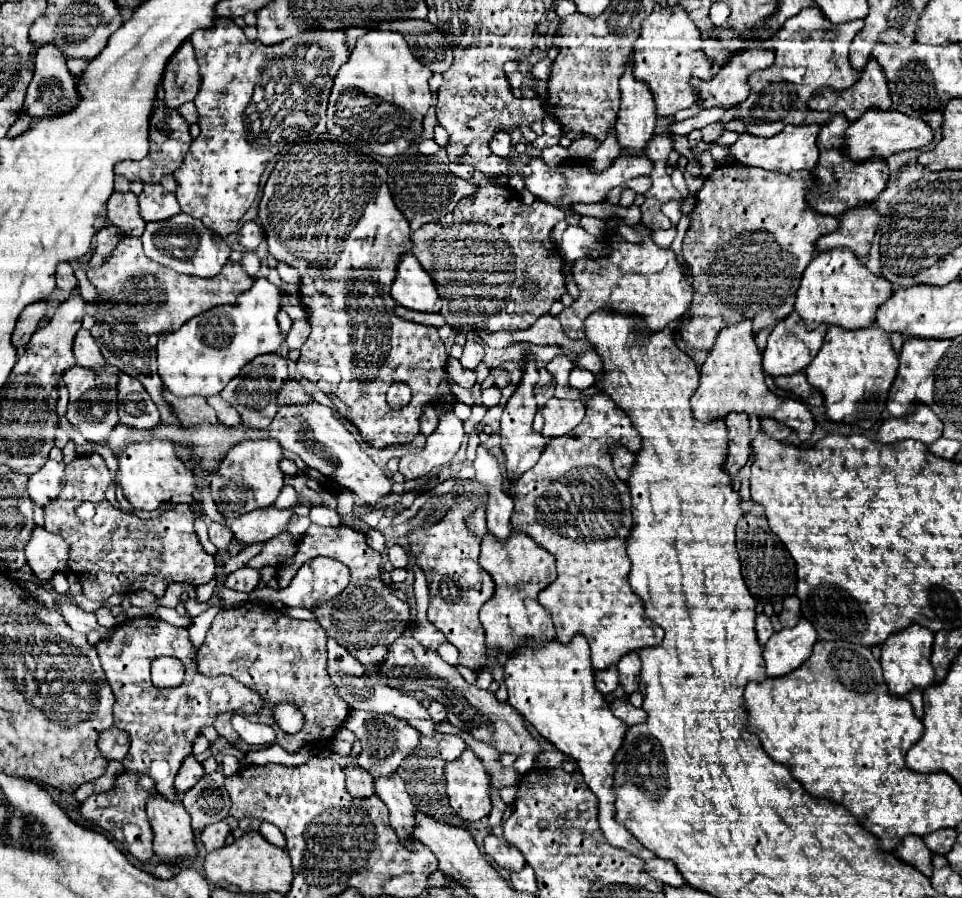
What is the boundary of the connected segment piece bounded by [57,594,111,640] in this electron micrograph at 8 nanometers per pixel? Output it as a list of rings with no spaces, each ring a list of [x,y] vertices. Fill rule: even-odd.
[[[69,594],[61,596],[61,598],[57,600],[57,604],[59,604],[59,610],[61,610],[61,614],[63,614],[65,622],[67,622],[67,624],[71,624],[71,628],[73,628],[73,630],[83,632],[83,634],[89,634],[91,630],[95,630],[95,628],[97,628],[97,630],[101,632],[101,638],[103,638],[103,640],[105,640],[105,638],[109,638],[109,632],[111,632],[111,630],[101,628],[101,626],[97,624],[97,620],[95,620],[95,612],[85,612],[85,610],[77,608],[75,604],[65,602],[67,598],[69,598]]]

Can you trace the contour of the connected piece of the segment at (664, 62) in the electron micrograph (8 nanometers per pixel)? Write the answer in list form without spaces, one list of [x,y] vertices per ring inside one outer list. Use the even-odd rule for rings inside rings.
[[[679,4],[673,8],[655,6],[641,22],[641,34],[635,40],[633,52],[633,76],[649,86],[655,98],[657,116],[673,116],[677,110],[693,104],[693,88],[689,88],[691,76],[701,80],[711,78],[711,62],[701,52],[701,42],[699,28]]]

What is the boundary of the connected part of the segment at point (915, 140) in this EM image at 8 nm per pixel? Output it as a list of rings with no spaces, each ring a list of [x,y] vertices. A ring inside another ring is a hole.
[[[875,108],[865,112],[861,120],[849,124],[843,138],[843,150],[851,160],[871,160],[871,158],[889,158],[895,152],[917,150],[931,144],[933,134],[931,128],[921,118],[911,118],[901,112],[877,112]]]

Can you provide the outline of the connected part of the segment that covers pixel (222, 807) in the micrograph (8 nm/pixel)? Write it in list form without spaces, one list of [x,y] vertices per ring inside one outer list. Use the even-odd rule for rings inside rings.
[[[217,770],[213,774],[205,774],[197,786],[193,786],[189,792],[183,794],[183,806],[185,810],[189,812],[191,816],[191,826],[193,830],[203,830],[205,826],[213,824],[213,822],[219,822],[219,820],[225,820],[227,818],[227,812],[229,812],[229,794],[225,792],[225,788],[221,788],[219,784],[223,784],[223,774]]]

